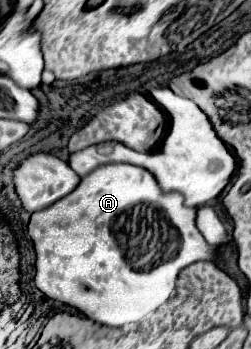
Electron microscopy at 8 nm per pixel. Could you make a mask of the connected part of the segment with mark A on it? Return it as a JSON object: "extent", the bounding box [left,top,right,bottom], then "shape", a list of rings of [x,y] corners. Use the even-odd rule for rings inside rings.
{"extent":[29,164,217,326],"shape":[[[103,164],[103,166],[97,166],[93,172],[89,172],[87,176],[81,178],[81,182],[77,184],[77,188],[71,194],[53,202],[45,210],[37,210],[37,212],[31,214],[29,236],[33,240],[35,254],[37,254],[37,260],[35,260],[35,284],[37,284],[37,288],[45,296],[73,306],[73,308],[81,310],[87,318],[91,318],[99,324],[105,324],[105,326],[125,326],[125,324],[131,324],[131,322],[141,322],[147,314],[155,312],[171,296],[171,292],[175,290],[177,276],[185,266],[189,266],[193,262],[199,262],[199,260],[217,262],[215,260],[215,248],[205,242],[205,238],[201,236],[201,232],[195,226],[195,208],[187,208],[183,204],[181,194],[163,192],[151,172],[147,172],[145,168],[133,166],[133,164]]]}

